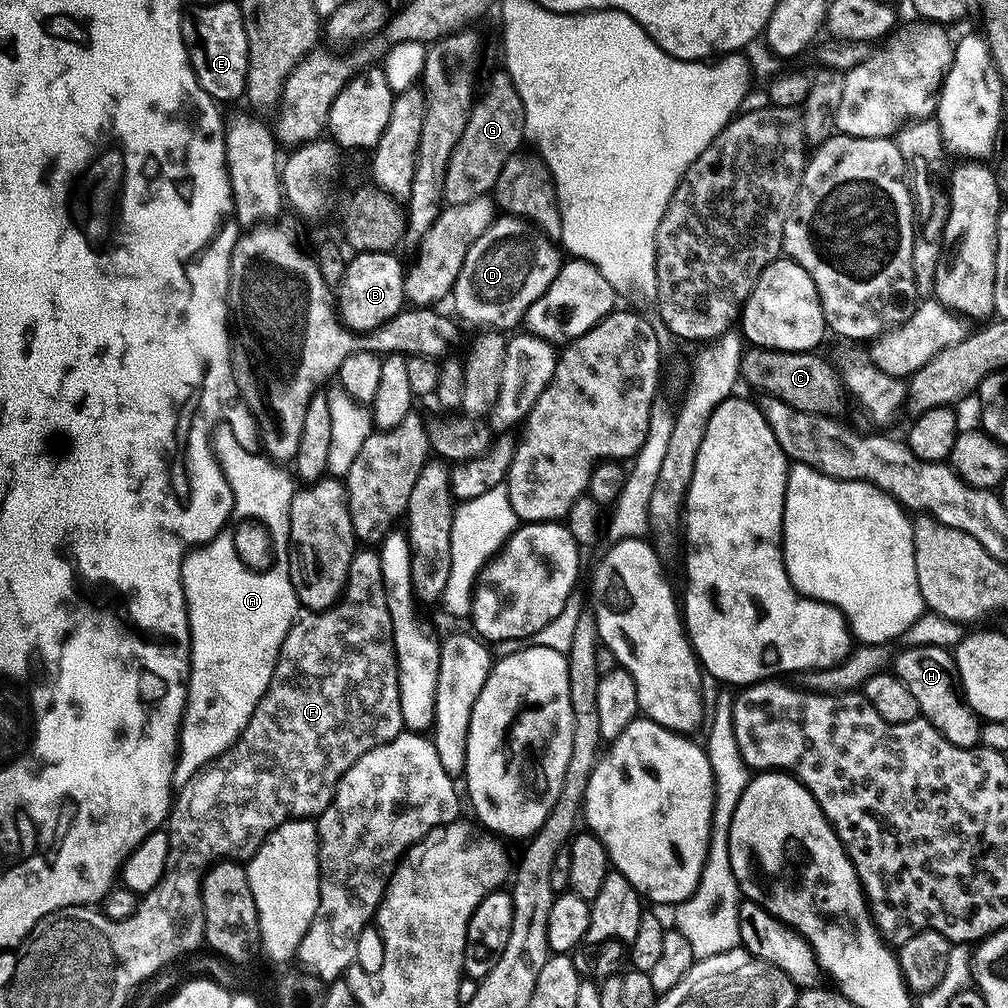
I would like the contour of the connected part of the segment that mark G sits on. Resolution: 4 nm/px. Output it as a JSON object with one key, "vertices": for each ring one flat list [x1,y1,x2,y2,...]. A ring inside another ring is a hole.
{"vertices":[[499,70,488,80,484,93,475,97,472,109,468,112,466,130,462,130,462,136,450,154,449,164,446,166,445,180,442,182,441,194,445,205,461,204,471,202,479,196,489,195,495,189,498,182,498,174,502,174,502,166,511,156,521,151,520,144,525,143,524,139,524,115,522,114,522,100,518,98,518,90,514,90,514,82,507,74,507,71]]}

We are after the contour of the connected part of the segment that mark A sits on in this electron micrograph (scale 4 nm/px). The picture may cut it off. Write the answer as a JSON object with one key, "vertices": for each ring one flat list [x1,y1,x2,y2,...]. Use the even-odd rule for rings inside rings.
{"vertices":[[227,530,220,532,203,548,193,548,188,553,180,571,180,581,184,583,192,653,186,681,188,697,180,720,180,742,172,775,172,783,176,786,190,782,190,778,203,772,235,744,270,686,282,642,298,615,294,577,284,576,284,564,280,564,272,576,252,576,252,572,244,572,240,560,236,560,236,552,232,552,232,540,228,540]]}

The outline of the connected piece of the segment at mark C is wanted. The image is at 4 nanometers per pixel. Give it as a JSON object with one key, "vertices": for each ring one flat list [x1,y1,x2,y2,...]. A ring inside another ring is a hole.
{"vertices":[[749,347,740,363,740,379,754,391,765,392,765,397,781,400,794,410,814,412,818,406,824,410,832,410,830,408,836,408,840,404,842,385,833,365,831,368,822,357,816,355,820,354,815,351,783,352]]}

